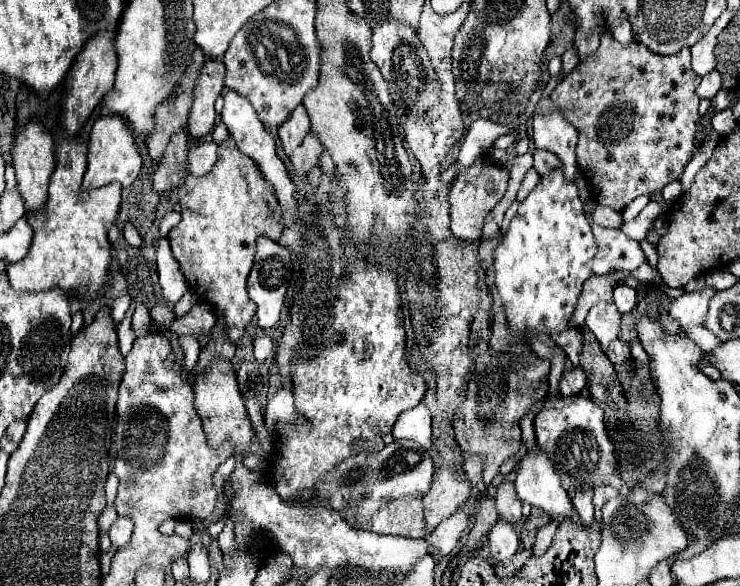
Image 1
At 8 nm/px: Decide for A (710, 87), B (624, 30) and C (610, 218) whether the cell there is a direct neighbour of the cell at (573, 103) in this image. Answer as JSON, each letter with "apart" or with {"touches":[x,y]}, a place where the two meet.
{"A":{"touches":[696,89]},"B":{"touches":[618,40]},"C":{"touches":[609,207]}}

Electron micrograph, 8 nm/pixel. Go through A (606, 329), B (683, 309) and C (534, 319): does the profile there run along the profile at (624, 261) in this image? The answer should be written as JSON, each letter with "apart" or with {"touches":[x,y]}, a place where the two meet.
{"A":"apart","B":"apart","C":{"touches":[596,249]}}

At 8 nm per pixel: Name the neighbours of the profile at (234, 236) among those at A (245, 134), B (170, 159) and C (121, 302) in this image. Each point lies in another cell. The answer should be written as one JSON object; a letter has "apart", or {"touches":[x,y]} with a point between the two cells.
{"A":{"touches":[263,175]},"B":{"touches":[182,181]},"C":"apart"}

